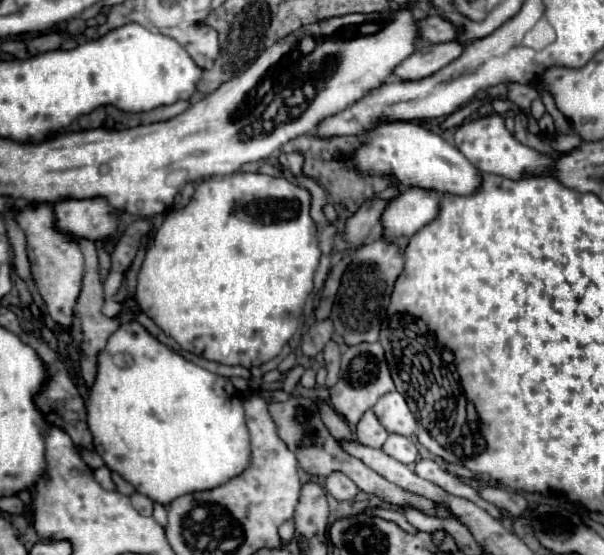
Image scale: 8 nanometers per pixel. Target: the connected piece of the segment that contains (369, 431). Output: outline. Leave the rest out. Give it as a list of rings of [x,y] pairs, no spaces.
[[[367,410],[363,414],[363,418],[359,420],[355,432],[357,432],[357,440],[365,446],[371,446],[371,448],[381,448],[385,444],[387,436],[389,436],[389,432],[375,418],[373,410]]]

